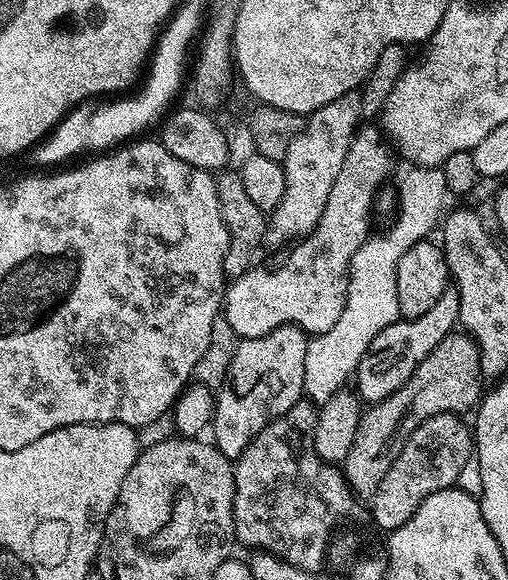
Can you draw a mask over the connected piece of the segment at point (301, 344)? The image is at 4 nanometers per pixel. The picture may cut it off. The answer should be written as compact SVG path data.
M280 325L267 335L246 336L238 340L235 359L227 383L215 393L213 419L211 422L212 444L224 457L235 459L251 443L251 439L276 417L302 400L305 384L303 367L307 359L310 338L298 325Z

